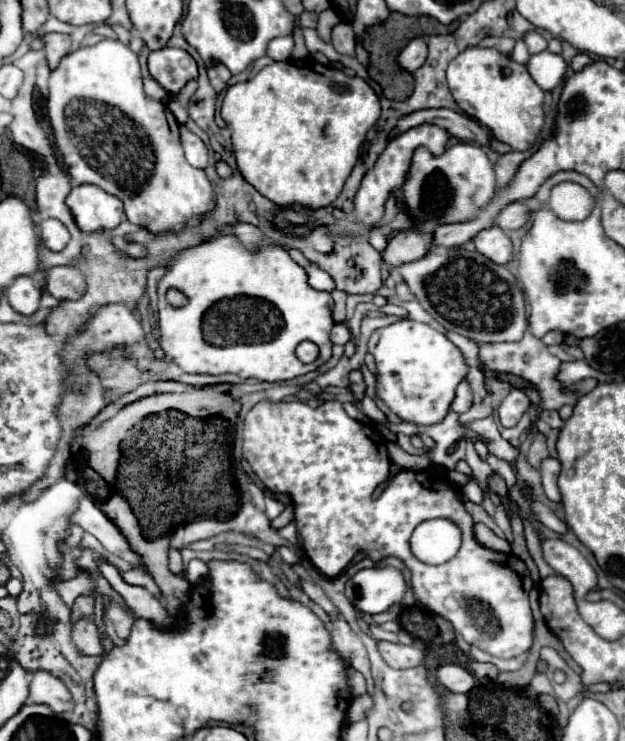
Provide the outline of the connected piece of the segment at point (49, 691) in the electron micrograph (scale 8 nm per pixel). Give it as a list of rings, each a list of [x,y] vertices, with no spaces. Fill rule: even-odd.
[[[35,672],[31,674],[31,694],[33,704],[47,704],[55,714],[73,710],[73,698],[67,686],[51,676],[49,672]]]

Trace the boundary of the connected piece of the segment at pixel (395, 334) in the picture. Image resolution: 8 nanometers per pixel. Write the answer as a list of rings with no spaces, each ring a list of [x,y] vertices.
[[[397,320],[375,330],[369,338],[369,352],[377,364],[377,396],[401,420],[417,426],[443,422],[457,386],[469,372],[463,352],[445,334],[415,320]]]

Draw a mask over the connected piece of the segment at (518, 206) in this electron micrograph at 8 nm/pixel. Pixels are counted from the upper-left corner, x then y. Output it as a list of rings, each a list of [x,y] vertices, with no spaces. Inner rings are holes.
[[[511,202],[499,212],[499,216],[495,218],[495,224],[499,228],[503,228],[505,232],[509,232],[509,230],[517,230],[517,228],[525,226],[527,218],[529,218],[527,206],[523,202]]]

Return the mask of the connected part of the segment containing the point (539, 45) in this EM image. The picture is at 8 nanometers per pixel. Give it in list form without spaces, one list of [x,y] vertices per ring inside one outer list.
[[[535,30],[527,32],[527,36],[523,36],[523,42],[525,42],[529,54],[537,54],[537,52],[543,52],[547,48],[547,40]]]

